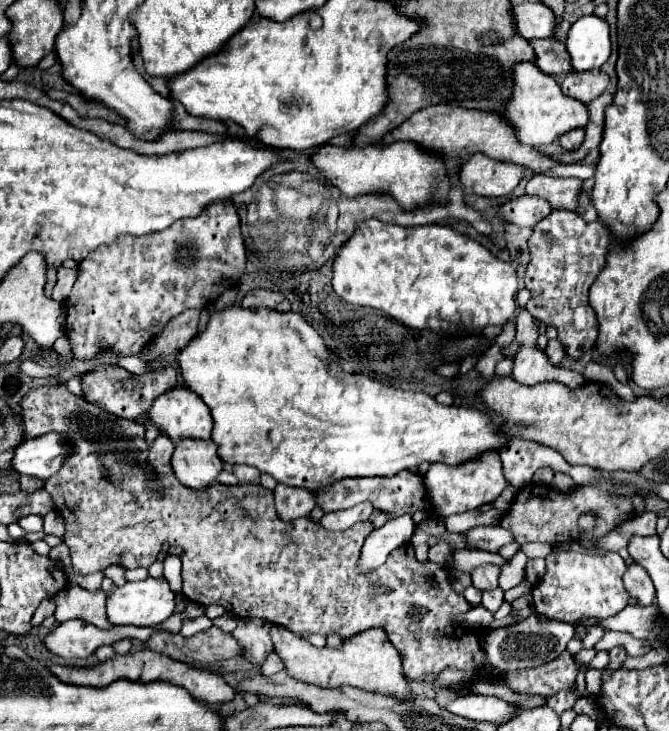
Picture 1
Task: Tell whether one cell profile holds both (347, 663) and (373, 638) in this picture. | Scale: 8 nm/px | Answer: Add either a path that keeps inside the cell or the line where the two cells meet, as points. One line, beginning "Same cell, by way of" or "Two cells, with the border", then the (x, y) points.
Same cell, by way of (358, 650)

